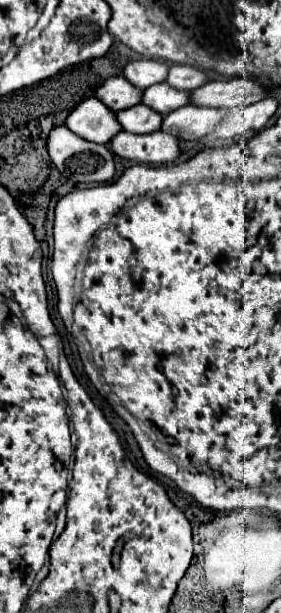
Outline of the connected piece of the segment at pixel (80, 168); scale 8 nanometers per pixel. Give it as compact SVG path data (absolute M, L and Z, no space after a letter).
M54 126L46 138L48 154L62 176L66 176L72 184L78 182L108 182L114 176L114 160L112 152L104 144L92 144L72 134L66 126Z

